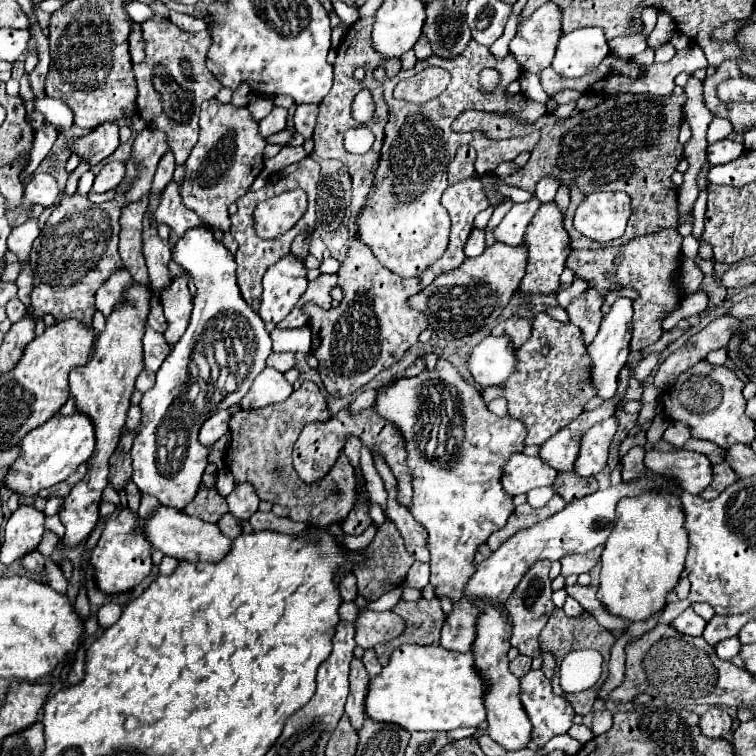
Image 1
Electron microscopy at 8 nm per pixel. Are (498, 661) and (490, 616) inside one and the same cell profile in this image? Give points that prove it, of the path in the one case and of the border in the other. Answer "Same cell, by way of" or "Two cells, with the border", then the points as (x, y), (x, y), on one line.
Same cell, by way of (495, 640)

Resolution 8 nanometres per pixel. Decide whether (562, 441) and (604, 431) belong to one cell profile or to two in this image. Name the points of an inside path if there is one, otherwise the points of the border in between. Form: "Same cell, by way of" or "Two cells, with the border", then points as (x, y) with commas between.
Two cells, with the border (574, 471), (583, 436), (595, 424), (615, 415)

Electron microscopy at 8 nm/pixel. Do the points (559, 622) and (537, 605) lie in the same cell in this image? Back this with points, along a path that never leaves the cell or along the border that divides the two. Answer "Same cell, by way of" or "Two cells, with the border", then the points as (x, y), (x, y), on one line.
Two cells, with the border (556, 608), (541, 632), (540, 643), (542, 649), (552, 652), (557, 658)

